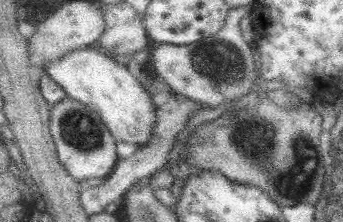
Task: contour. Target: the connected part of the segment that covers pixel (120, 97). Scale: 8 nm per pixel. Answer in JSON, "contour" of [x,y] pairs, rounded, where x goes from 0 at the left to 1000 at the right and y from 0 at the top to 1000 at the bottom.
{"contour":[[[259,203],[143,275],[128,315],[195,410],[201,437],[274,486],[341,635],[397,671],[429,649],[452,577],[449,495],[458,482],[423,387],[405,369],[402,324],[385,293],[359,293],[344,257]]]}

